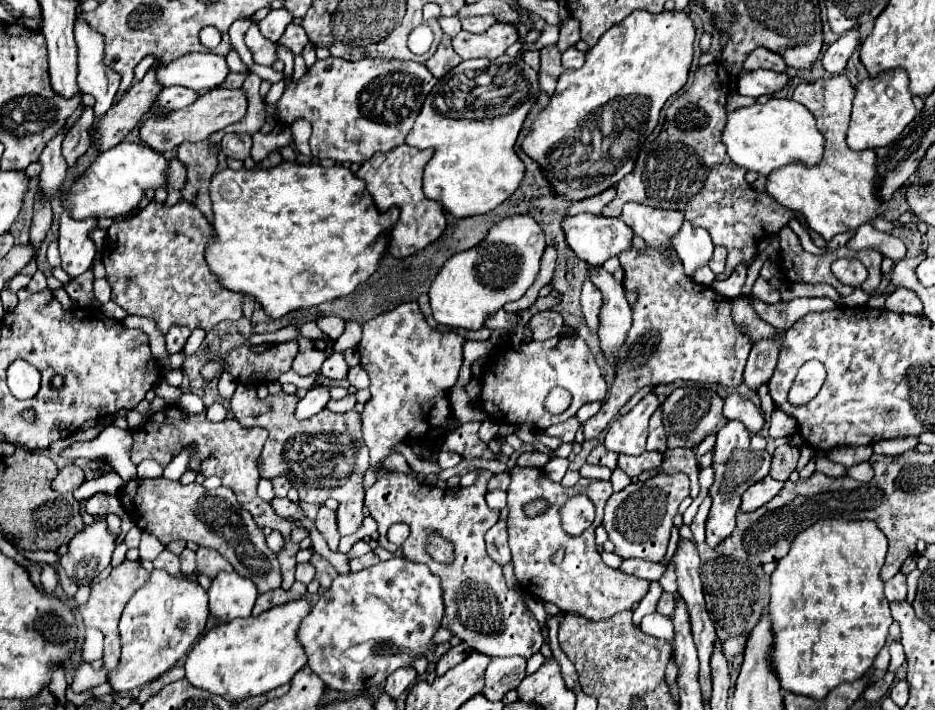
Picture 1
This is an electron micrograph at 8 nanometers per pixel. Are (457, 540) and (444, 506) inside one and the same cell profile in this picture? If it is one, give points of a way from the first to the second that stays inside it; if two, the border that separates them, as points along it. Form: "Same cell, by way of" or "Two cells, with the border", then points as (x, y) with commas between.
Same cell, by way of (437, 521)

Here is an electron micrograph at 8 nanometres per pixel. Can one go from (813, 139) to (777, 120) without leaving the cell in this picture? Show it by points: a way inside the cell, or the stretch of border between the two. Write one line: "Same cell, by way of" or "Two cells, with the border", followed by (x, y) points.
Same cell, by way of (792, 138)

